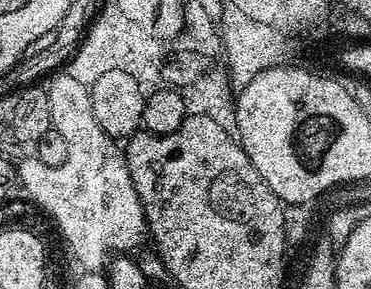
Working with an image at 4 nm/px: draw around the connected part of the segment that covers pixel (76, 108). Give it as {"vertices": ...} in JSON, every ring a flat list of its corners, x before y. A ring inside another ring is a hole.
{"vertices":[[58,72,49,79,50,84,45,87,49,111,51,113,51,124,53,130,60,132,64,136,65,143,68,144,67,162,59,167,48,167,46,164,34,160,29,166,26,162,18,162,16,174,19,179,25,179,29,189,33,191,37,199,34,204,41,213,48,213,58,218,55,223,56,230,62,238,69,236,70,243,74,243,74,248,82,261,89,263,94,271,101,271,110,262,114,255,125,255,127,252,134,252,142,245,141,242,148,238,148,227,144,208,140,204,140,196,132,184,132,176,128,172,126,155,123,147,115,139,100,128,100,123,96,121,96,112,92,110,92,96,90,86,78,77,69,72]]}

